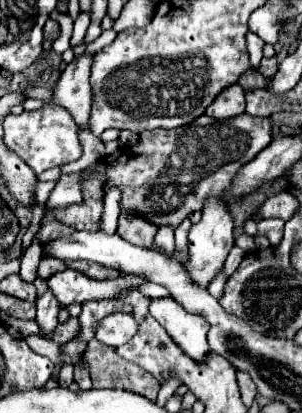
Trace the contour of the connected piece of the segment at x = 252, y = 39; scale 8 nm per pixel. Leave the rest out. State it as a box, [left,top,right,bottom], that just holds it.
[247,33,265,67]

